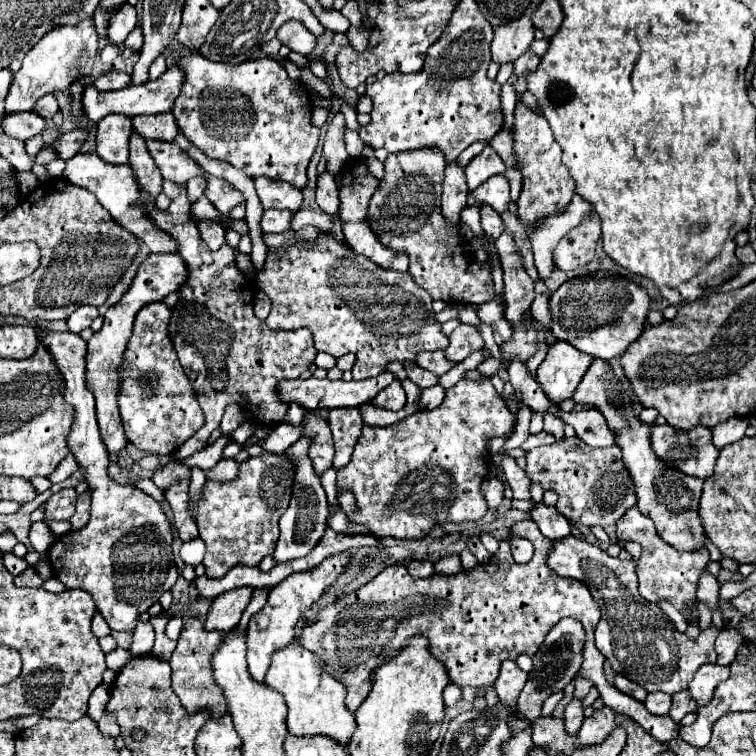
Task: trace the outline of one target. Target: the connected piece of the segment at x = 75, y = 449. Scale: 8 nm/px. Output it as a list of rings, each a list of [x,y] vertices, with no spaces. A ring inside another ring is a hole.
[[[45,329],[41,341],[49,347],[53,359],[59,365],[59,371],[65,377],[65,401],[73,405],[75,409],[75,423],[71,427],[69,433],[69,449],[75,455],[77,463],[81,469],[85,469],[85,479],[91,487],[91,519],[89,523],[73,533],[61,535],[55,539],[55,543],[49,547],[47,559],[53,567],[55,577],[67,585],[69,589],[83,589],[89,595],[93,595],[93,601],[97,605],[97,611],[103,615],[103,619],[107,621],[107,625],[111,629],[117,631],[125,631],[125,629],[133,629],[139,621],[137,615],[147,611],[153,603],[157,603],[161,599],[161,595],[165,591],[169,591],[179,577],[179,569],[175,567],[173,561],[173,533],[171,533],[171,521],[167,519],[167,515],[163,513],[161,505],[149,497],[147,493],[139,491],[137,487],[125,487],[125,485],[117,485],[115,481],[111,481],[107,477],[107,449],[101,443],[101,435],[99,435],[99,427],[97,427],[97,419],[95,419],[95,401],[93,401],[93,393],[85,387],[85,353],[87,353],[87,343],[81,339],[81,335],[77,333],[55,333]]]

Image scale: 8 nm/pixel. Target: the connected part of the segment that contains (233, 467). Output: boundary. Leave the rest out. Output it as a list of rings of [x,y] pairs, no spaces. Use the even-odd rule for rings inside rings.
[[[221,459],[209,473],[207,473],[207,479],[209,481],[233,481],[237,479],[239,475],[239,463],[235,459]]]

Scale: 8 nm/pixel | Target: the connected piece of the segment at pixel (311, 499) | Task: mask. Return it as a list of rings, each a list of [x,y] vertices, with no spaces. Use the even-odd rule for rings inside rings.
[[[301,437],[297,443],[293,443],[283,455],[293,463],[293,471],[295,471],[295,477],[293,477],[293,495],[291,495],[291,503],[287,507],[287,511],[283,513],[281,521],[279,521],[279,529],[281,529],[281,535],[279,535],[279,541],[277,541],[277,547],[275,547],[275,561],[277,563],[283,563],[283,561],[289,561],[289,559],[297,559],[297,557],[305,557],[313,547],[315,543],[321,539],[321,535],[325,533],[325,521],[327,521],[327,497],[325,497],[325,489],[321,485],[321,477],[313,471],[313,463],[309,463],[309,455],[307,455],[307,449],[309,449],[309,439]]]

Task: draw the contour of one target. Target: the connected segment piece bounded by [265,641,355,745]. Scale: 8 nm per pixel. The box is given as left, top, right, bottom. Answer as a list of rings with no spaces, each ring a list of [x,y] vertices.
[[[297,641],[289,643],[289,647],[283,647],[281,651],[273,653],[265,683],[285,697],[285,703],[289,707],[287,727],[291,735],[329,735],[341,745],[349,743],[355,731],[355,717],[347,711],[343,703],[345,685],[339,683],[335,677],[329,679],[325,663],[319,655],[313,655]]]

